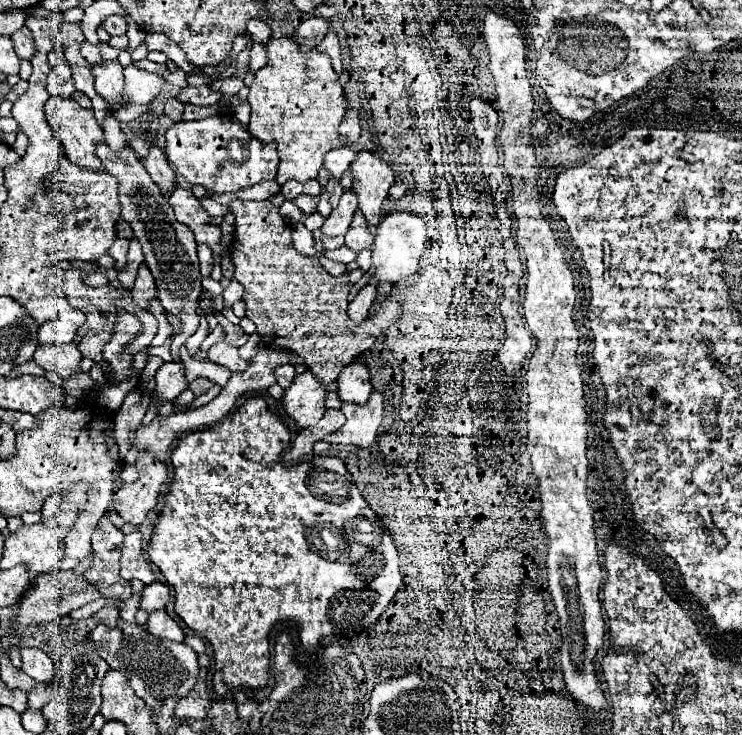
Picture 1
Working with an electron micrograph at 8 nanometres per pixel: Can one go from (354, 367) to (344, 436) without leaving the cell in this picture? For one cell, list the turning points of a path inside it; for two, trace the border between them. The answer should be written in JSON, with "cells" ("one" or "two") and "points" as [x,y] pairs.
{"cells":"two","points":[[344,403],[353,403],[360,405],[366,404],[374,391]]}

